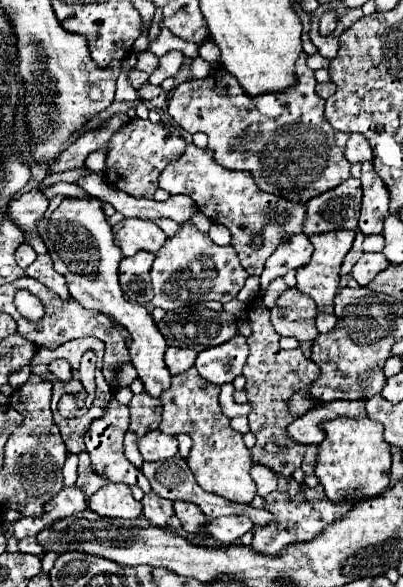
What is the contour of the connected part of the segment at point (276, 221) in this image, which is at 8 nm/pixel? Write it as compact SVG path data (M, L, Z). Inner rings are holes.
M193 142L187 144L181 158L169 162L159 176L159 188L169 194L187 194L195 200L199 210L213 222L219 222L231 230L231 246L237 250L241 266L259 276L263 272L265 260L289 240L293 234L303 232L303 222L307 216L307 204L299 204L275 194L263 192L251 174L231 172L213 162L213 156L205 148L197 148ZM261 234L261 246L253 244L253 238Z

